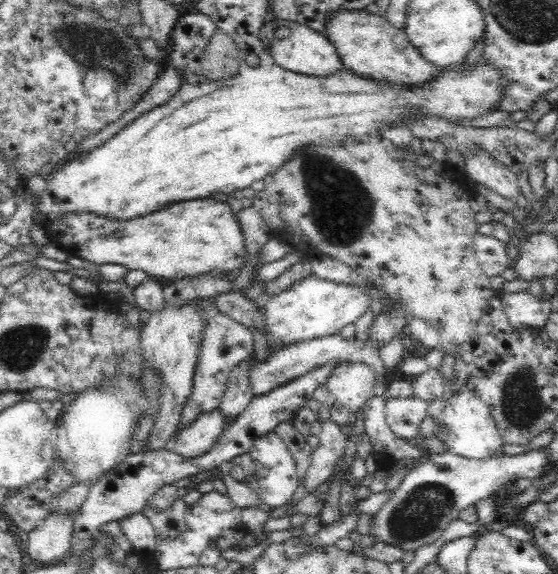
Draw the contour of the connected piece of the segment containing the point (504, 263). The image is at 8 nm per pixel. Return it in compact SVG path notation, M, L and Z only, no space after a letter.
M477 233L474 236L474 253L481 270L488 277L501 275L504 270L510 268L512 260L507 255L507 248L495 236Z

